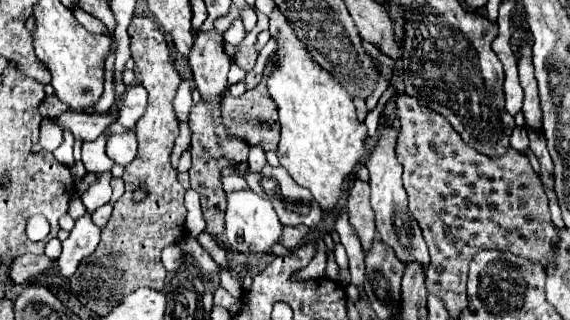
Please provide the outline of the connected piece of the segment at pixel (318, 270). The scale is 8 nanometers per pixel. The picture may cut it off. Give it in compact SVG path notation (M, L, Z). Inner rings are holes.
M317 238L315 240L318 246L318 253L316 257L310 261L310 265L306 269L302 269L296 277L298 279L318 279L324 275L324 269L326 269L326 257L324 257L324 241L322 238Z

